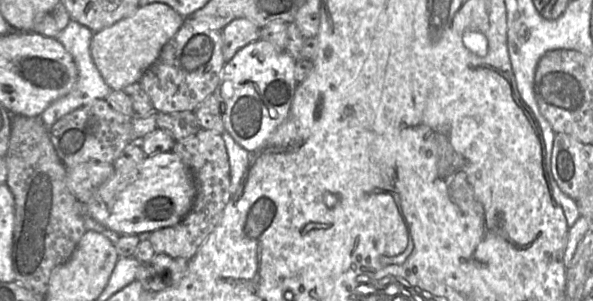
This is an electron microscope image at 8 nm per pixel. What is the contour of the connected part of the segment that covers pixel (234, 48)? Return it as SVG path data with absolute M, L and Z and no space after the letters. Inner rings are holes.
M236 18L222 29L222 55L227 62L241 48L260 39L260 29L246 18Z

